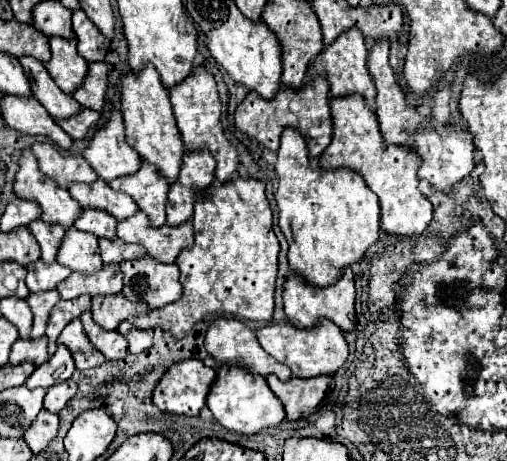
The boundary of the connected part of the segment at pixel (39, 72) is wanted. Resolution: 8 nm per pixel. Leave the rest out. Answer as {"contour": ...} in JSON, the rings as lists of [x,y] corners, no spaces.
{"contour":[[[26,55],[18,57],[18,61],[30,79],[32,95],[52,117],[60,119],[72,117],[82,109],[82,105],[72,95],[66,95],[62,89],[58,89],[58,85],[50,77],[42,61],[36,61],[36,57],[26,57]]]}

